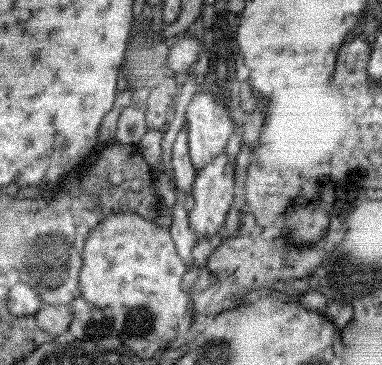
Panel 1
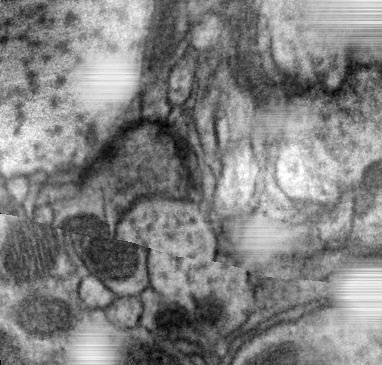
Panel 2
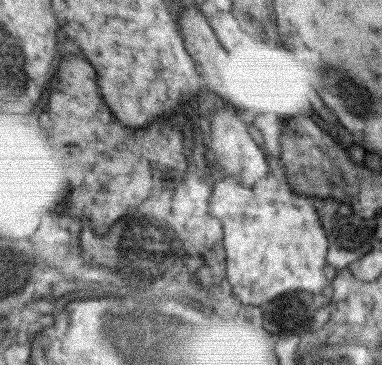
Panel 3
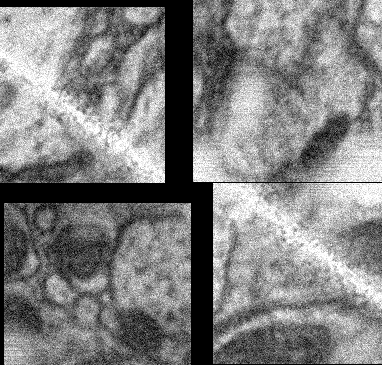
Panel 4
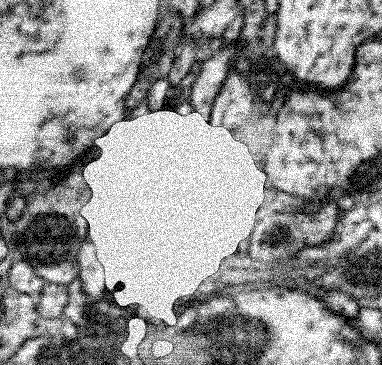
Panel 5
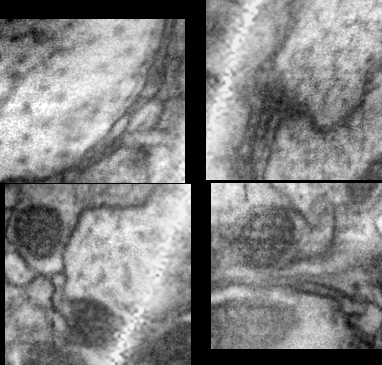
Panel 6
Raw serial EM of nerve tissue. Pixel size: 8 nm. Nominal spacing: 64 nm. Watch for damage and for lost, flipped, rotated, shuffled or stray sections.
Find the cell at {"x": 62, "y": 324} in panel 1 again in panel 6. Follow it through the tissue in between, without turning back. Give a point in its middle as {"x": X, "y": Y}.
{"x": 41, "y": 290}

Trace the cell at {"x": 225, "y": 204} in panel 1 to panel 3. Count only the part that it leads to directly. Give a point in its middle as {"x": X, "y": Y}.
{"x": 198, "y": 232}

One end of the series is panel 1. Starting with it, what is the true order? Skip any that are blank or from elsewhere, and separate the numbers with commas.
1, 2, 5, 4, 6, 3

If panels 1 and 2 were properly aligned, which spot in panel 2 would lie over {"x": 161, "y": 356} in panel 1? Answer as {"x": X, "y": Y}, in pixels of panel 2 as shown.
{"x": 233, "y": 341}

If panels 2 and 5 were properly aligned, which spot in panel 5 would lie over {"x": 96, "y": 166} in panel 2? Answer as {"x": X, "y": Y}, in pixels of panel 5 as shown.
{"x": 73, "y": 166}

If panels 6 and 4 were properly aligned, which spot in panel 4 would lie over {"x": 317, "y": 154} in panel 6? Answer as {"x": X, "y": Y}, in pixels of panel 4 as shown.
{"x": 273, "y": 119}

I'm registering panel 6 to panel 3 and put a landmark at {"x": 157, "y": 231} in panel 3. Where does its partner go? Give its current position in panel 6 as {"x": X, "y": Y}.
{"x": 258, "y": 218}

